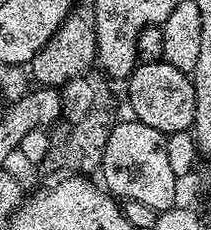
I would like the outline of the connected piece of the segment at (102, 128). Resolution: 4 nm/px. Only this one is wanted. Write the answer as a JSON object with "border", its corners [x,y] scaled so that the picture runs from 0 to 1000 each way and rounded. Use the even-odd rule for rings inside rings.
{"border":[[[431,313],[284,383],[294,417],[294,509],[232,570],[232,643],[194,735],[227,748],[265,739],[303,757],[427,765],[479,726],[493,639],[540,535],[550,500],[550,426],[512,383],[517,352],[464,313]]]}

